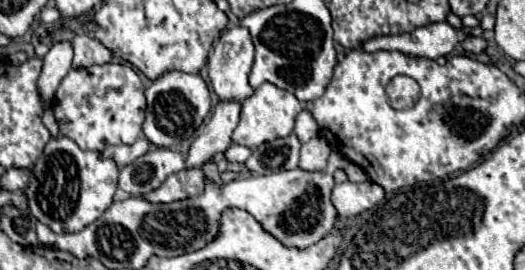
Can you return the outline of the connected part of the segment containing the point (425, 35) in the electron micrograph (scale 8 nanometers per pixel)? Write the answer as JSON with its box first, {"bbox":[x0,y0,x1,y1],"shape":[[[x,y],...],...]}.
{"bbox":[360,22,482,60],"shape":[[[436,22],[420,26],[412,32],[402,32],[396,36],[374,36],[372,40],[364,40],[360,50],[378,52],[378,50],[396,50],[406,54],[408,58],[430,58],[436,60],[440,56],[450,54],[466,34],[480,36],[482,28],[462,28],[454,30],[448,22]]]}

